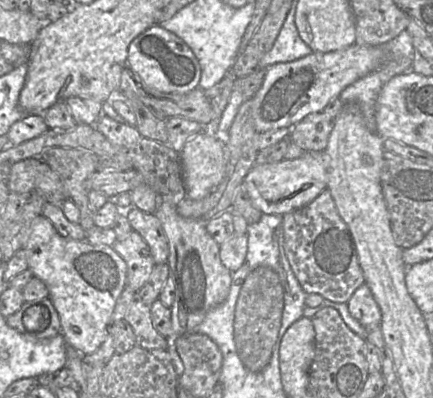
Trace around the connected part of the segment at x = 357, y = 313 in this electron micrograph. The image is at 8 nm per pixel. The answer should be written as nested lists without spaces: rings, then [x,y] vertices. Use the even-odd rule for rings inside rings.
[[[364,283],[355,290],[347,306],[352,317],[367,329],[367,333],[379,326],[381,311],[367,284]]]

